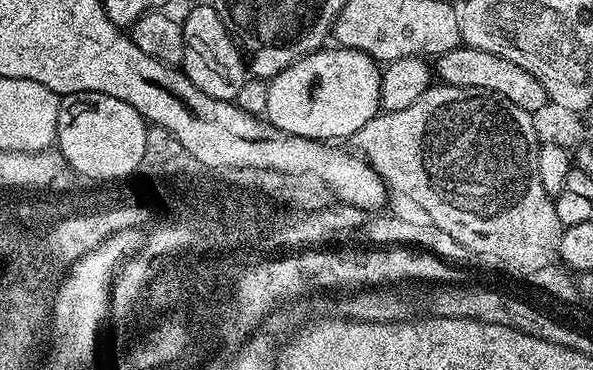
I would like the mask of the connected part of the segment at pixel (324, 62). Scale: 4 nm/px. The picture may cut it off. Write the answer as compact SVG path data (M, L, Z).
M323 47L284 67L268 81L268 107L265 120L292 137L334 143L337 137L353 138L380 112L379 62L356 49Z

